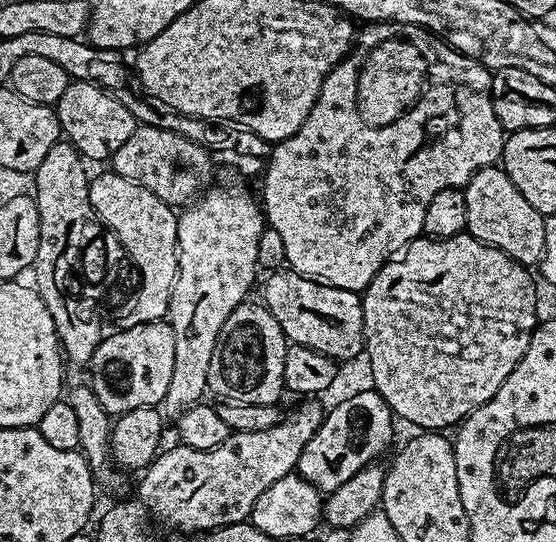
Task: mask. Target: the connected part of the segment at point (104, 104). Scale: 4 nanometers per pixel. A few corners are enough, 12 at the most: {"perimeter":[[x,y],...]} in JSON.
{"perimeter":[[70,81],[55,104],[86,160],[112,160],[138,127],[127,105]]}

